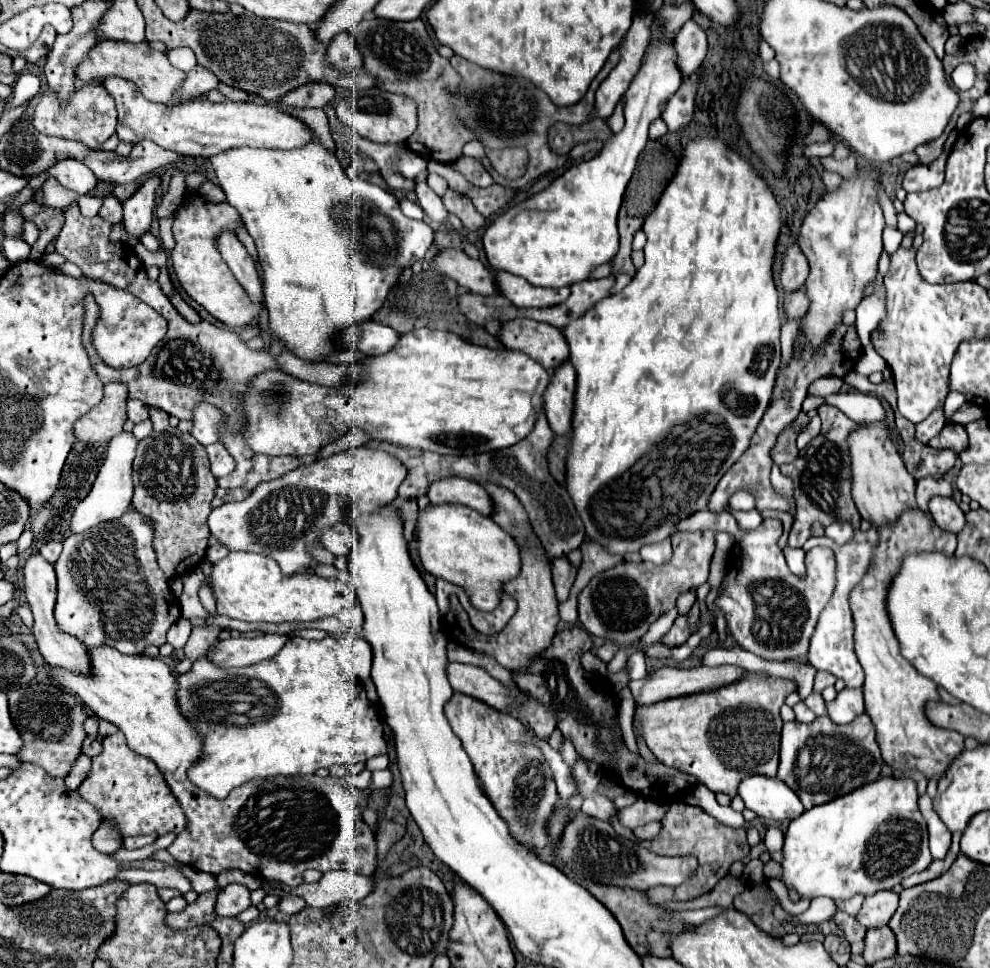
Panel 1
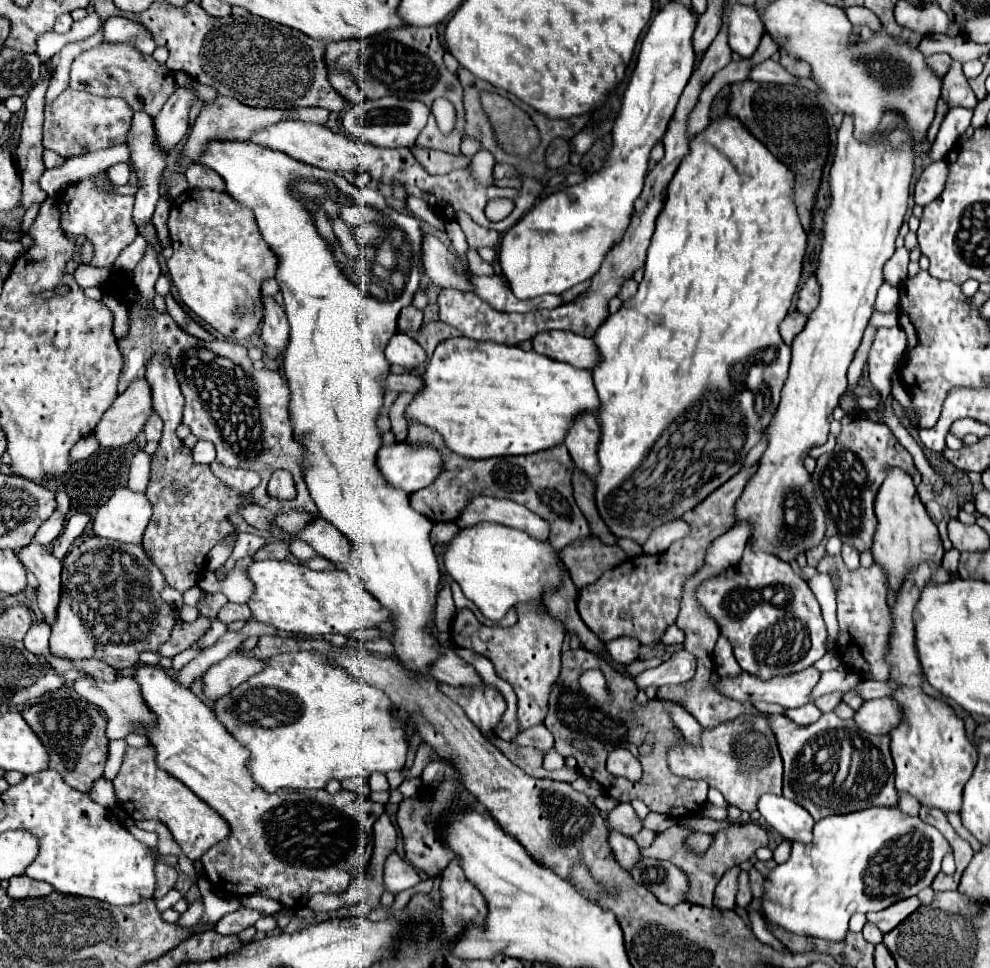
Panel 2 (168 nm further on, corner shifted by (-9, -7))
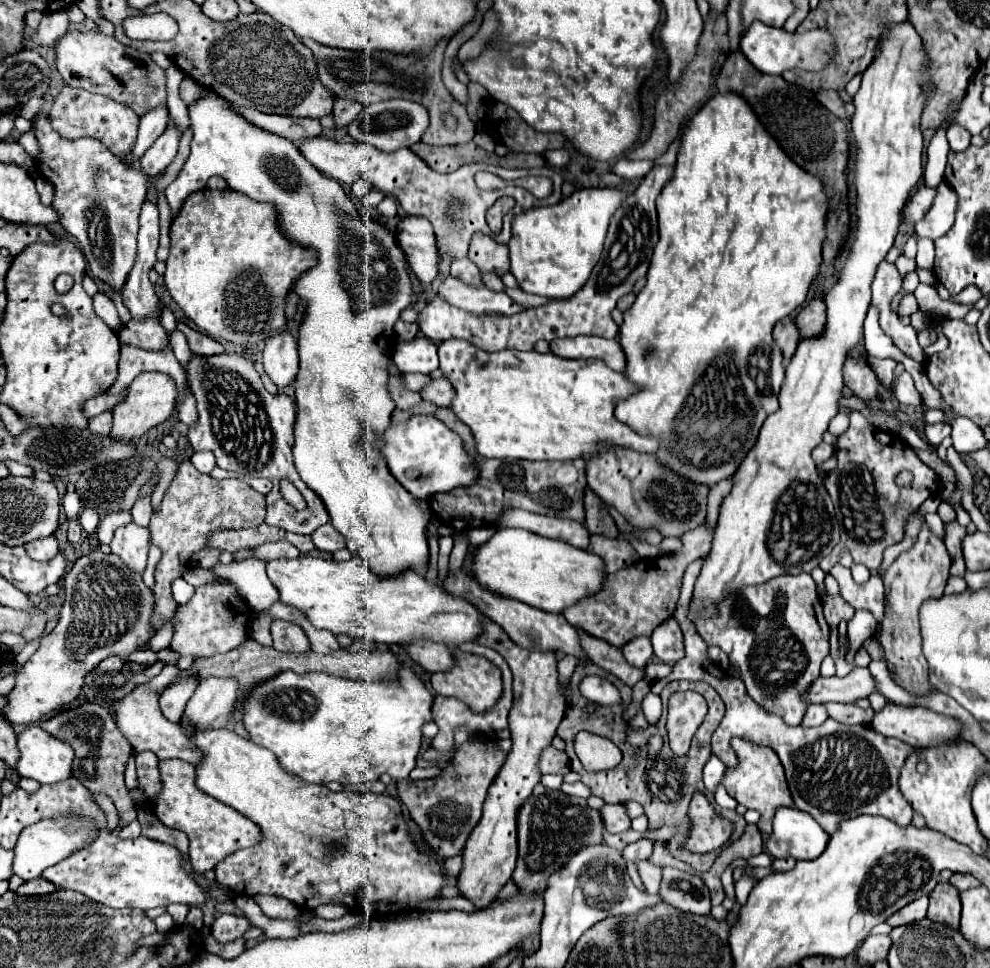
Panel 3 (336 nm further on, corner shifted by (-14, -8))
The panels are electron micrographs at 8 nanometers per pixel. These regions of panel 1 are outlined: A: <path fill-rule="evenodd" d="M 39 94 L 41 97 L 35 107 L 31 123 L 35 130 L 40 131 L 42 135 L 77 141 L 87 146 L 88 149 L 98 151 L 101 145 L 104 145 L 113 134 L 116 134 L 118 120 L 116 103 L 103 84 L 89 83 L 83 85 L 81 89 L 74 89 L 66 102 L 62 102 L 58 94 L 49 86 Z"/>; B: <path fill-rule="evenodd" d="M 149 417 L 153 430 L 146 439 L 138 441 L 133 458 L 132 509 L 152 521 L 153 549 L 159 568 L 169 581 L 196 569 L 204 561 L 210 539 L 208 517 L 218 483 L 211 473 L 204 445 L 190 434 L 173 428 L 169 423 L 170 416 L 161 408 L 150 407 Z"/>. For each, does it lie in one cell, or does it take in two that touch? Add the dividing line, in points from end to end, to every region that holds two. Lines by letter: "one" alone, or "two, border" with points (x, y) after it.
A: one
B: one

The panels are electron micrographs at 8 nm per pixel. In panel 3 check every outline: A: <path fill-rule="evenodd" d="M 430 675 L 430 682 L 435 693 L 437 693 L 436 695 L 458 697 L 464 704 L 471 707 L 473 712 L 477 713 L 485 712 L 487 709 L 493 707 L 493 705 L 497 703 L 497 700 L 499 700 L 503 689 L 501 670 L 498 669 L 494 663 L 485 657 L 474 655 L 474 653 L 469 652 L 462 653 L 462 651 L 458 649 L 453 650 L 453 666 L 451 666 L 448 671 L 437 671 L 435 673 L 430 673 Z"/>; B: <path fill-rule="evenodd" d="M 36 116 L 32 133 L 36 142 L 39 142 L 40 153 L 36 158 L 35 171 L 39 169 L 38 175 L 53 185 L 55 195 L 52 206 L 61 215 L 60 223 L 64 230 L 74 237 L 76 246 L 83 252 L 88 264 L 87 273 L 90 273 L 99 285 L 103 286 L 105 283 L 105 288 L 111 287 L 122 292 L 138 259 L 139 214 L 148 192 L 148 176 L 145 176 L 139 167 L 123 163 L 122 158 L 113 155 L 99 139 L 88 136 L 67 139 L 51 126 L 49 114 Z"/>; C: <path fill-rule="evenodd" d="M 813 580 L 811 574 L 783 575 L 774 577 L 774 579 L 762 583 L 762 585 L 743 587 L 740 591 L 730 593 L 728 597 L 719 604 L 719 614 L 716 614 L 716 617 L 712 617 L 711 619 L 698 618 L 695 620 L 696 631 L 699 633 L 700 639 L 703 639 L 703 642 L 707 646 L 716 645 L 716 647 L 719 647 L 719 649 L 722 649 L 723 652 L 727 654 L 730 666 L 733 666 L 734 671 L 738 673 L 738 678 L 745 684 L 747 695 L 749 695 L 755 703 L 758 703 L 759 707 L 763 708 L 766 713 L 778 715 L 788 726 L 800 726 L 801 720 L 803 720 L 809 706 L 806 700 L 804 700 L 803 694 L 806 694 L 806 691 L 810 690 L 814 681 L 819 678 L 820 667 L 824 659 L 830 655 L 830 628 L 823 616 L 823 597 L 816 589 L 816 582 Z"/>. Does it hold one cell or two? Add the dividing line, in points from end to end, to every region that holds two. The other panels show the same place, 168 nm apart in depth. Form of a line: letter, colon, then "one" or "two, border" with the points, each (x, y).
A: one
B: one
C: one

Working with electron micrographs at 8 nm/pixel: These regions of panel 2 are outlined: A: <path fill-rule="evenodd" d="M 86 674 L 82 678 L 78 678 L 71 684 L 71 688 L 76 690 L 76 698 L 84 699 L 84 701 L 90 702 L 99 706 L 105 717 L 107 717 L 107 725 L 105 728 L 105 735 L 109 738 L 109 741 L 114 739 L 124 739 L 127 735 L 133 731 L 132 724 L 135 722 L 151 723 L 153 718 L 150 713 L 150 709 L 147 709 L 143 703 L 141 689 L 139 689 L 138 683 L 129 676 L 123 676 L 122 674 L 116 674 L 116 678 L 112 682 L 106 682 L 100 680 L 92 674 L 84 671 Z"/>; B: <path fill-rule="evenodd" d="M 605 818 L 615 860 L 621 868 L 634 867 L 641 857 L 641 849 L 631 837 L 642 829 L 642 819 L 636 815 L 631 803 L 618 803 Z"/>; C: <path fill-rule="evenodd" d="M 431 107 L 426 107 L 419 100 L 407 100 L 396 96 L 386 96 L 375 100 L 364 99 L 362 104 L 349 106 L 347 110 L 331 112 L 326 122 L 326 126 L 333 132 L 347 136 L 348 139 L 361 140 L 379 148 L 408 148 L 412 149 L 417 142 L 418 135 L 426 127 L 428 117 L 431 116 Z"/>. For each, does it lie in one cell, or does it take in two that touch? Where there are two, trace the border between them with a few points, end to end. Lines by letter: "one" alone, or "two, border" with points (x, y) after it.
A: one
B: two, border (607, 824), (619, 831), (630, 837)
C: two, border (343, 111), (341, 125), (354, 138)

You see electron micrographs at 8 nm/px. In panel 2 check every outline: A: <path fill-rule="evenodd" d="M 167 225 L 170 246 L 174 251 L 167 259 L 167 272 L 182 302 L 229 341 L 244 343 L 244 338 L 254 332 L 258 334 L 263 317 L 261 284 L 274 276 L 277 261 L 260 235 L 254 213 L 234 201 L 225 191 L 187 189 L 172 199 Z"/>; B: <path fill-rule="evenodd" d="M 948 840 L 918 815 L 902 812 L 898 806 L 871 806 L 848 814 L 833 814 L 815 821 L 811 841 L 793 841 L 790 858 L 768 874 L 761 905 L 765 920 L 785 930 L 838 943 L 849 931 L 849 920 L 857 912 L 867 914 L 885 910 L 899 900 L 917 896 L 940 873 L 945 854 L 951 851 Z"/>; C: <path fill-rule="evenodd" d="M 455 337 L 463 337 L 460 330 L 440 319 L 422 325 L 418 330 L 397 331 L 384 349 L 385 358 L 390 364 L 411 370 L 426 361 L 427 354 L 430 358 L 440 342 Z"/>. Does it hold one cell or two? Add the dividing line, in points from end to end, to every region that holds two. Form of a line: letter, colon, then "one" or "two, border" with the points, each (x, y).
A: one
B: one
C: two, border (404, 332), (416, 342), (426, 354)

